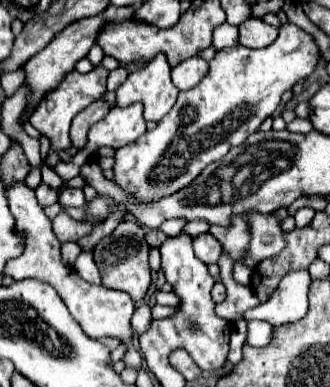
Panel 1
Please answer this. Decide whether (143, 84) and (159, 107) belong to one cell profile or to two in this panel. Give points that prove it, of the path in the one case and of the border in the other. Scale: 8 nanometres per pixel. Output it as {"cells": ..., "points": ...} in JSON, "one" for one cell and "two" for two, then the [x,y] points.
{"cells":"one","points":[[147,96]]}

